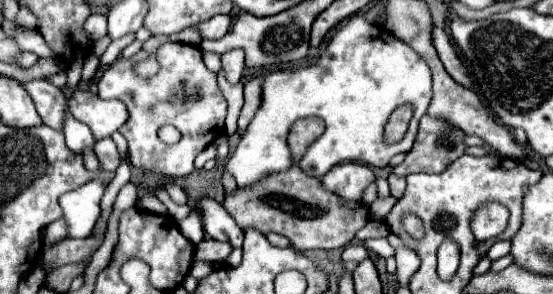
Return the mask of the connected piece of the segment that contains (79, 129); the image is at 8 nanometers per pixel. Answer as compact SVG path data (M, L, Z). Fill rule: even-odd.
M66 108L66 116L64 116L64 134L66 134L66 144L78 154L82 152L82 146L92 148L96 144L88 126L74 120L74 116L68 112L68 108Z

